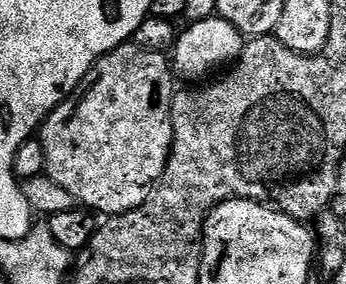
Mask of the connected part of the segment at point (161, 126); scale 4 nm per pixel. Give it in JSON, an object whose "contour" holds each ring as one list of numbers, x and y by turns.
{"contour":[[127,42,118,48,113,48,107,56,101,56,90,67,88,74,77,90,52,115,46,118,46,123,40,129,40,139,46,155,45,175,50,176,52,182,60,182,60,186,64,186,64,190,68,190,68,194,72,194,75,202,95,214,101,214,103,217,109,218,123,216,125,212,136,210,150,197,158,181,162,179,166,163,170,160,170,147,174,144,174,131,172,130,172,102,176,91,174,80,176,81,176,73,167,53,164,52,144,50,139,44]]}

